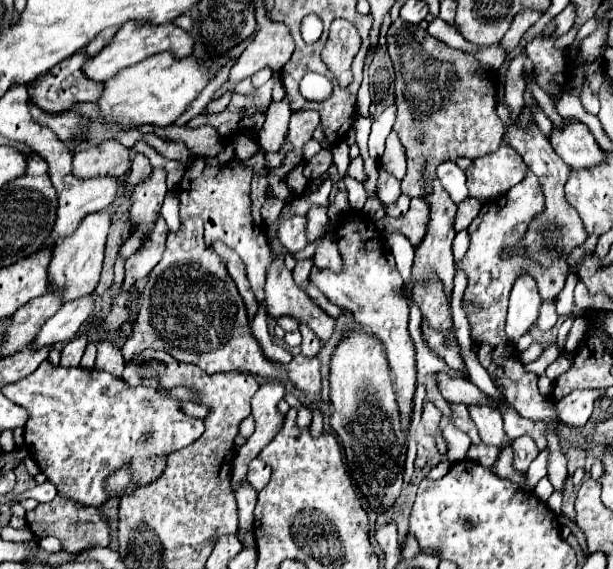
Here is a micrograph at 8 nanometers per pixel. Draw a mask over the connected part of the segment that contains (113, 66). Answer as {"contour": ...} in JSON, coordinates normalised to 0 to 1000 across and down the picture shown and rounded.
{"contour":[[[209,37],[179,72],[176,83],[170,83],[157,100],[150,100],[140,114],[137,114],[137,128],[140,135],[153,139],[153,142],[173,142],[179,135],[186,135],[196,121],[212,118],[219,111],[228,111],[232,104],[241,104],[245,97],[264,93],[264,90],[284,90],[290,100],[303,100],[316,90],[316,69],[307,54],[294,51],[284,40],[264,40],[264,44],[248,44],[248,40],[225,40],[225,37]]]}

